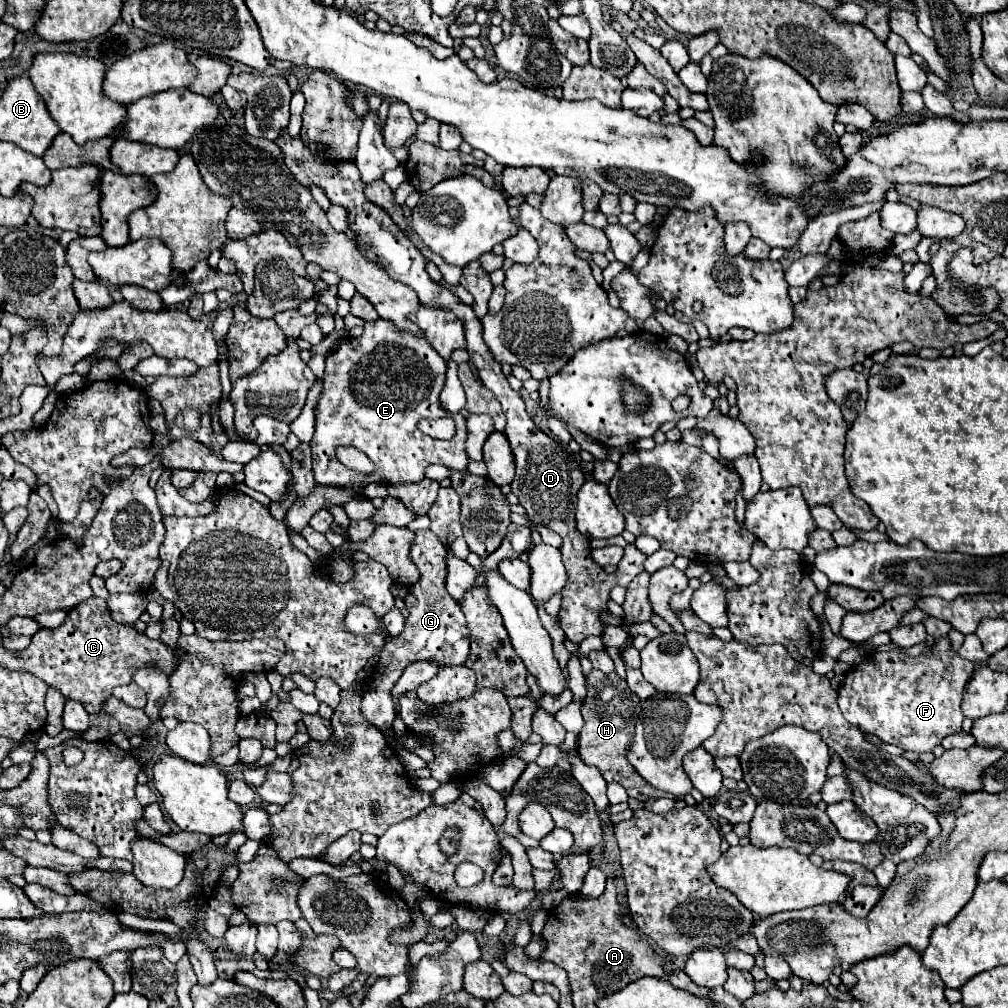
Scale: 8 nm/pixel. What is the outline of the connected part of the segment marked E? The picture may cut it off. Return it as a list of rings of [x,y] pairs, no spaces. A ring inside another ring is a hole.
[[[378,318],[376,322],[364,324],[364,334],[358,338],[344,338],[340,346],[326,356],[326,370],[322,378],[322,392],[316,402],[316,432],[310,440],[312,448],[312,470],[318,484],[334,484],[334,486],[358,486],[358,484],[400,484],[400,482],[420,482],[424,478],[424,470],[430,464],[442,464],[446,468],[466,470],[468,454],[464,450],[466,438],[466,418],[462,414],[450,414],[440,406],[440,392],[444,388],[446,378],[446,360],[428,346],[428,342],[416,334],[408,334],[398,330],[394,322],[386,322]],[[450,416],[456,422],[456,434],[452,440],[436,440],[422,434],[416,424],[422,418],[440,418]],[[338,444],[352,444],[362,450],[372,462],[374,472],[370,476],[350,470],[338,462],[334,456]]]

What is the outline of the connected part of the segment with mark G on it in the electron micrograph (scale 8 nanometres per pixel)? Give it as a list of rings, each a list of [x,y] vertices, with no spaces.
[[[418,530],[414,546],[410,548],[410,558],[420,570],[420,582],[408,590],[408,596],[404,600],[410,612],[410,616],[406,618],[406,628],[402,634],[386,642],[378,666],[372,670],[370,678],[366,680],[366,692],[362,694],[362,706],[360,706],[364,718],[382,732],[392,728],[392,720],[396,716],[396,704],[392,702],[390,690],[408,664],[418,660],[428,660],[442,666],[464,664],[470,648],[468,628],[460,604],[448,594],[444,586],[444,578],[448,572],[446,546],[436,538],[436,534],[432,534],[432,530]]]

